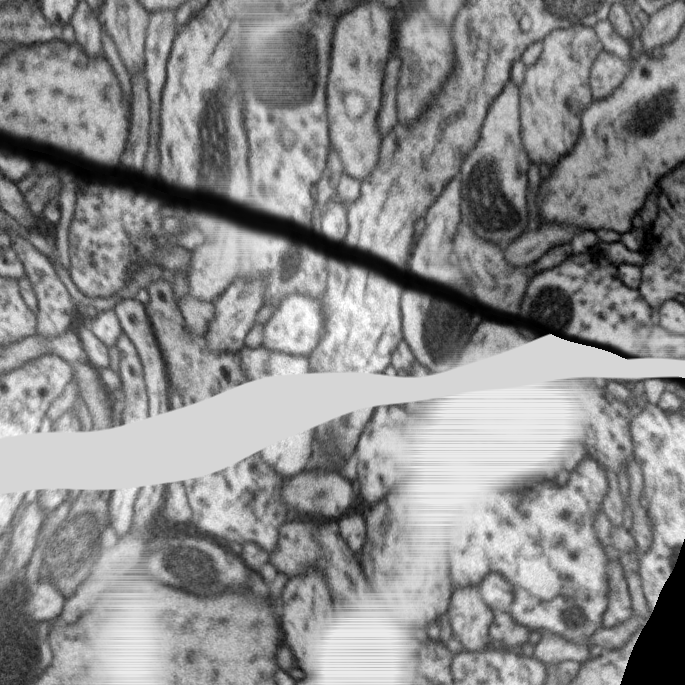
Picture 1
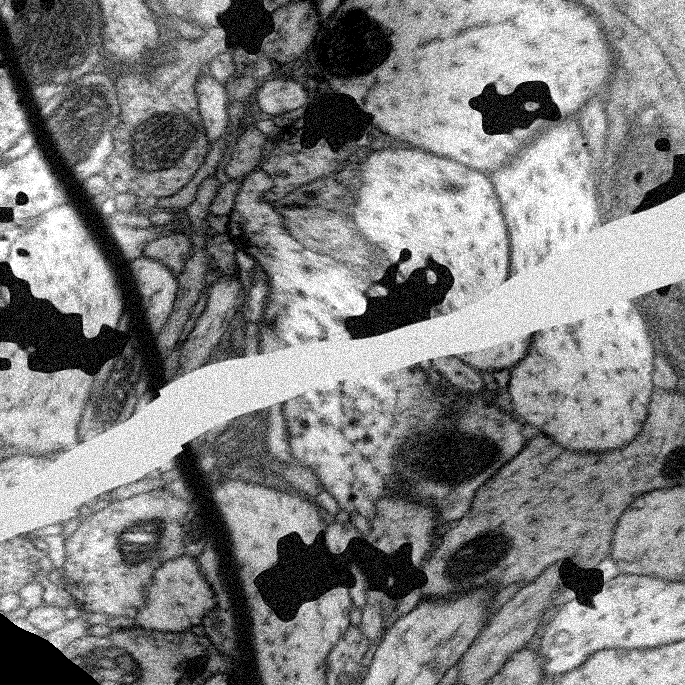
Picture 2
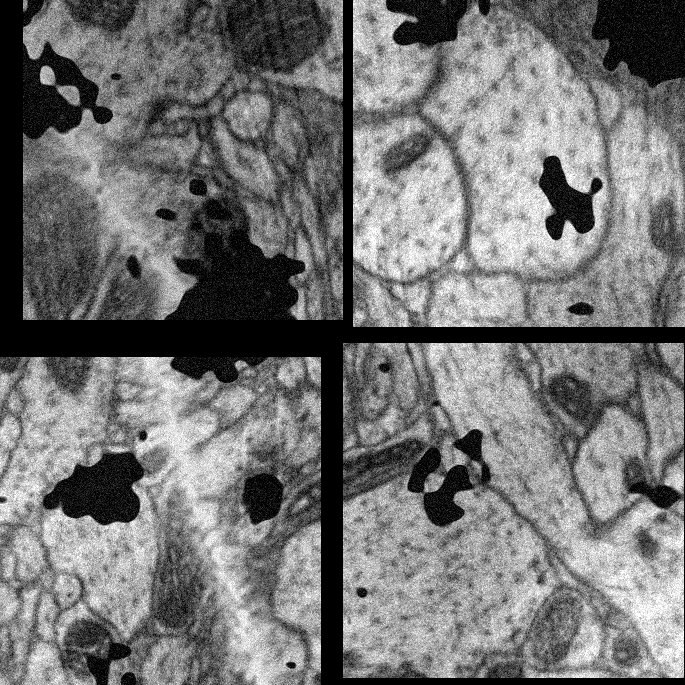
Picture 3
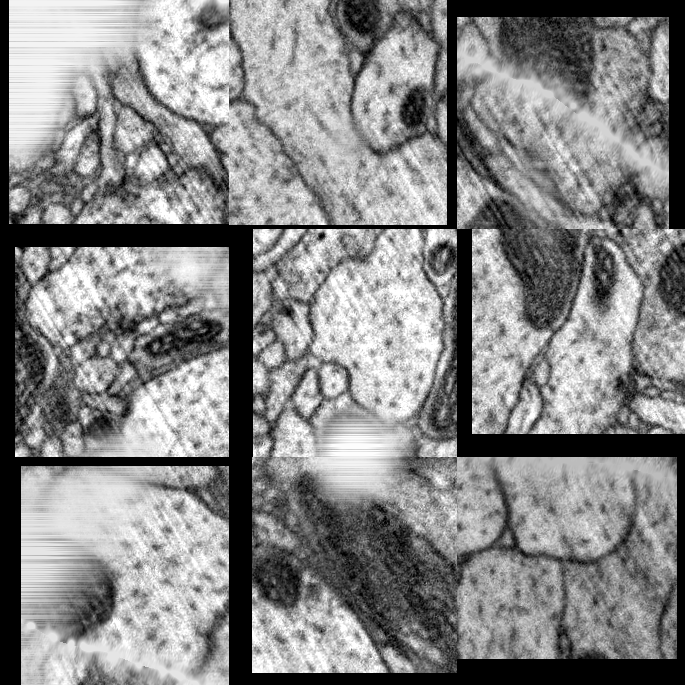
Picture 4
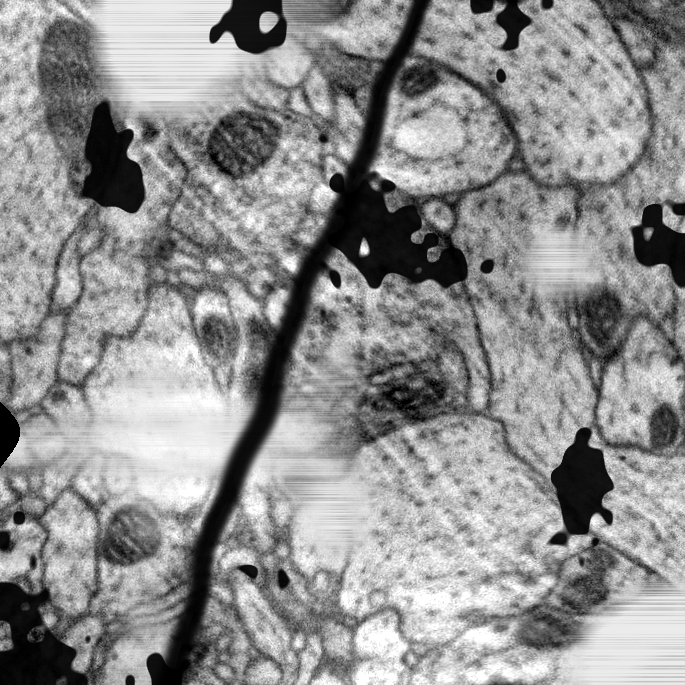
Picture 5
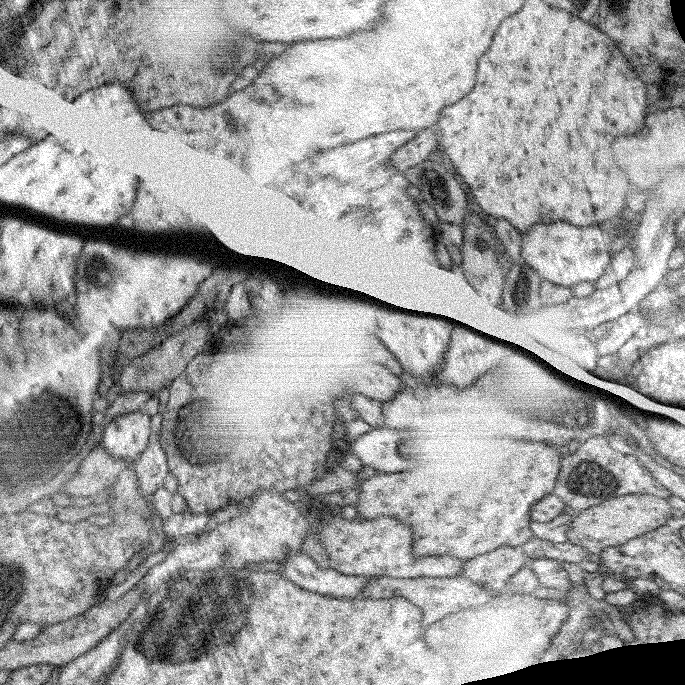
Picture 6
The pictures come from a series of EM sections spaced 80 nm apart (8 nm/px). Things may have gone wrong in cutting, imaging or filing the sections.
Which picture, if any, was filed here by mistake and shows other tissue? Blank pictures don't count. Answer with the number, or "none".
1

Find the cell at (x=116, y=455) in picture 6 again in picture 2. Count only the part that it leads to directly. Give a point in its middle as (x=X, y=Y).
(x=278, y=96)

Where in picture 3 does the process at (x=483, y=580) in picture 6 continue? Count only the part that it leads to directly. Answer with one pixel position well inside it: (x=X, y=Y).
(x=23, y=543)

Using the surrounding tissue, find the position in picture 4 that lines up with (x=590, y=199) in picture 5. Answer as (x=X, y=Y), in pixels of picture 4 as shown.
(x=575, y=561)

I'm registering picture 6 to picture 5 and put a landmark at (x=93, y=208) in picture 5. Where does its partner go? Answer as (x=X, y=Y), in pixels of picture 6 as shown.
(x=293, y=574)

